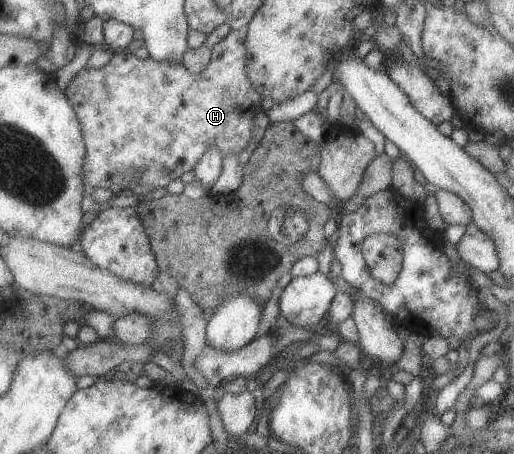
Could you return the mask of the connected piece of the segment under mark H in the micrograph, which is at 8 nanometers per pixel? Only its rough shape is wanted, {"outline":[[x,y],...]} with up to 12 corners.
{"outline":[[246,29],[194,74],[115,52],[65,90],[84,180],[159,200],[239,154],[262,94]]}

